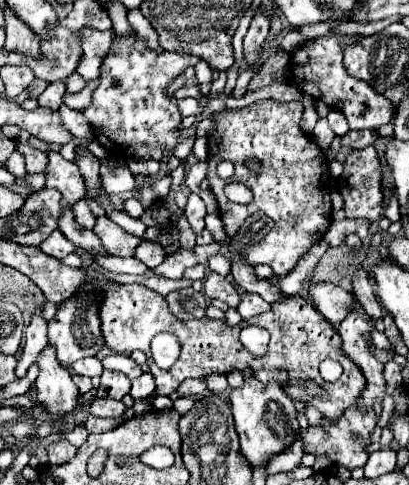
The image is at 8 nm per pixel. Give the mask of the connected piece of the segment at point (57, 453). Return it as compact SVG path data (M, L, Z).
M58 441L58 443L52 443L48 447L48 457L50 457L50 463L52 465L60 465L60 463L68 463L70 459L74 459L76 455L76 447L68 441Z

